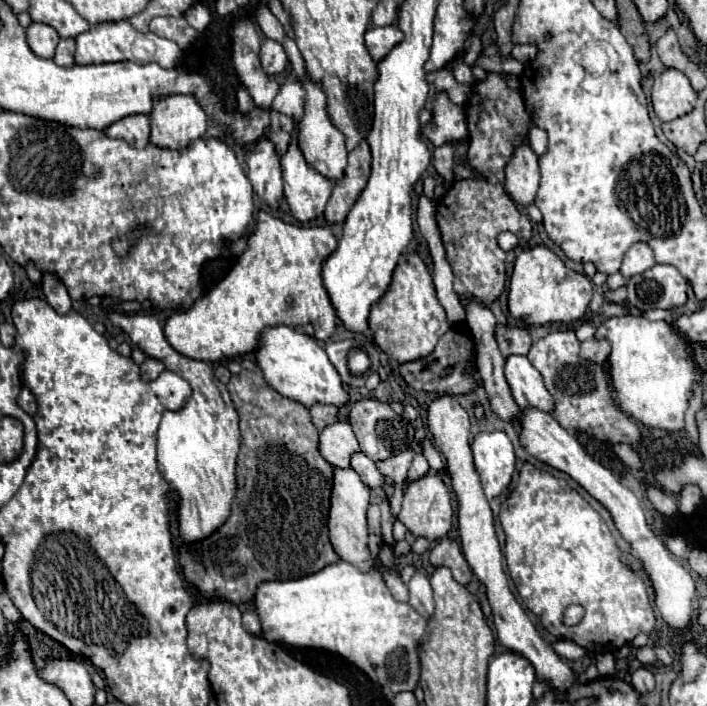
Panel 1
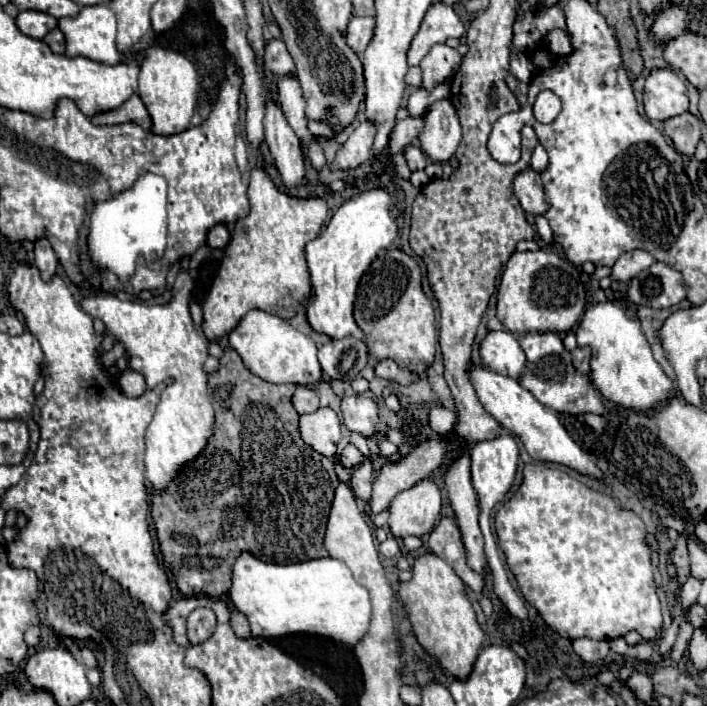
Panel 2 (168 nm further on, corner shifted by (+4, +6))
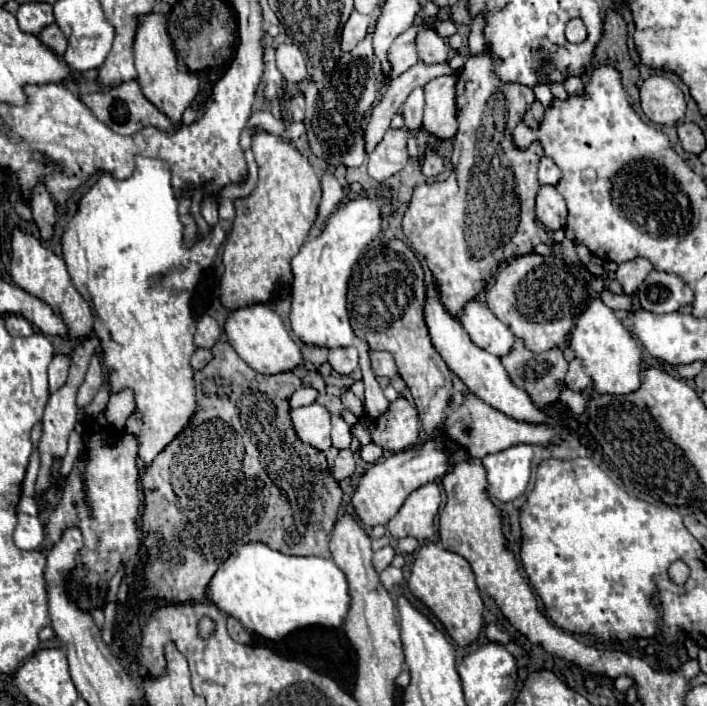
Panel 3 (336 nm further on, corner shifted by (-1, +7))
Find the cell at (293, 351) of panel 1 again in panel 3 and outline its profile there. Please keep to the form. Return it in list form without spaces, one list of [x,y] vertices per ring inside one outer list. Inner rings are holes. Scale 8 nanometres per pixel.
[[[254,303],[254,305],[238,307],[236,311],[228,313],[228,317],[224,321],[224,333],[228,337],[228,343],[242,357],[242,361],[258,373],[274,375],[274,373],[282,373],[282,371],[292,371],[294,367],[298,367],[302,363],[300,347],[292,341],[282,319],[276,315],[276,311],[270,305]]]

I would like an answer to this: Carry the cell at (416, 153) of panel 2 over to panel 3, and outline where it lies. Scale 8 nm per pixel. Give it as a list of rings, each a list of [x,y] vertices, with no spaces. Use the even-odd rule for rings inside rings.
[[[414,89],[414,95],[408,97],[406,105],[404,105],[404,117],[406,117],[406,127],[412,129],[414,133],[418,133],[418,127],[422,125],[422,107],[424,107],[424,91],[422,89]]]

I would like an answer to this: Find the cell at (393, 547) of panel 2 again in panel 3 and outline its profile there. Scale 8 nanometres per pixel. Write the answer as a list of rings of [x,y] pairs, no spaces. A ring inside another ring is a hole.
[[[388,545],[388,547],[384,547],[384,549],[380,549],[380,551],[374,553],[372,565],[374,565],[374,569],[380,573],[380,571],[384,571],[384,569],[392,563],[392,559],[394,559],[394,549]]]

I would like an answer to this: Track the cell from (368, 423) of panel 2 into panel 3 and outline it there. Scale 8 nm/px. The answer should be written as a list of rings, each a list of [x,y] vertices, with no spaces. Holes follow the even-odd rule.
[[[346,389],[346,391],[340,395],[340,399],[342,399],[342,405],[348,407],[356,417],[362,417],[362,415],[366,413],[366,407],[362,405],[362,401],[360,401],[350,389]]]

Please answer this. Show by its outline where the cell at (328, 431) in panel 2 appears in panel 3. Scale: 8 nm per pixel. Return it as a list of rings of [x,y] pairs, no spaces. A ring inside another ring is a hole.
[[[312,403],[300,409],[290,409],[292,425],[300,441],[316,447],[318,451],[326,451],[330,443],[330,413],[320,403]]]

